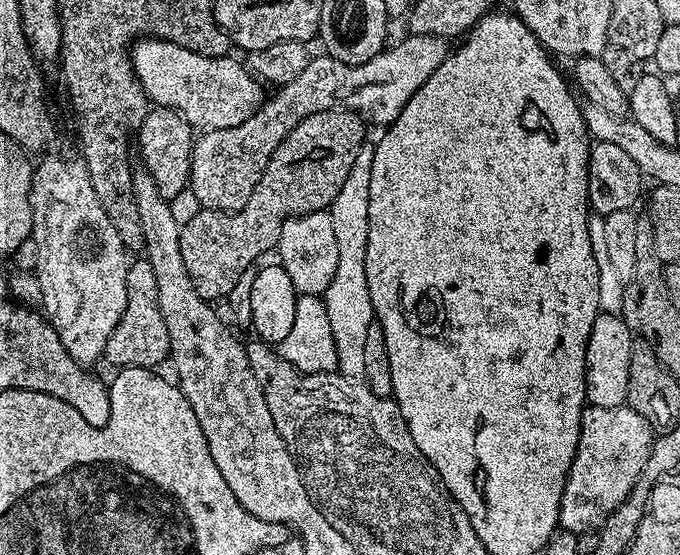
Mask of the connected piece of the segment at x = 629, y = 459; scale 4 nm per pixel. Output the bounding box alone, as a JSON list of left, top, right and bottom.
[559,404,655,536]

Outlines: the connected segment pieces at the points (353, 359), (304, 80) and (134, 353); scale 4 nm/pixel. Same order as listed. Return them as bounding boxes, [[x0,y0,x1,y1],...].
[[322,142,376,382],[190,34,450,212],[104,258,169,369]]

